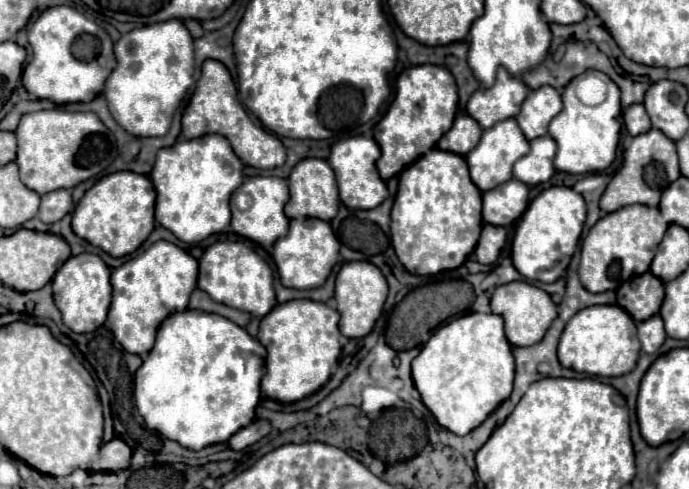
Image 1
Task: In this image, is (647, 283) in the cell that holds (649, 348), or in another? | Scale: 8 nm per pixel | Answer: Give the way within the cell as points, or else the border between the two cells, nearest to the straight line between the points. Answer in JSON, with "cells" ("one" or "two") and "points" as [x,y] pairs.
{"cells":"two","points":[[636,324],[638,322],[643,322],[644,320],[649,320],[652,316],[659,315]]}

